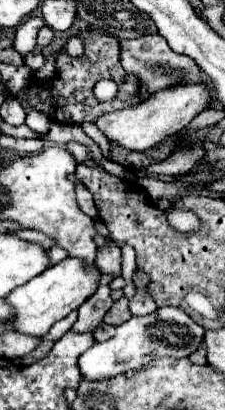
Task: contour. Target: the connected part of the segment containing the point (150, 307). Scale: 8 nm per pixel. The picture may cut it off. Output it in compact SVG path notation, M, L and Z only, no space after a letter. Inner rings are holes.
M137 271L135 273L135 287L137 287L137 293L135 297L129 301L129 309L133 315L149 315L149 313L155 313L157 311L157 305L155 301L147 295L147 283L149 279Z

